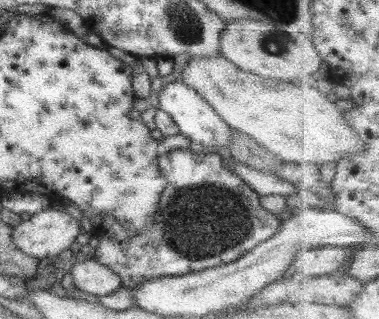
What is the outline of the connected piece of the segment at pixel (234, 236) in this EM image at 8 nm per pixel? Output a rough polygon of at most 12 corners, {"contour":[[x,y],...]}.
{"contour":[[172,149],[151,227],[104,215],[123,289],[236,261],[283,216],[218,153]]}

